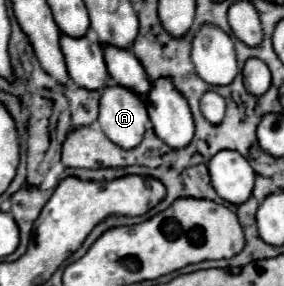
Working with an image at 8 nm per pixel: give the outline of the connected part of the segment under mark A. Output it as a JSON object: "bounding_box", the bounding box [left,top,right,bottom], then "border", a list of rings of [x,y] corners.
{"bounding_box":[98,86,148,148],"border":[[[124,86],[102,88],[98,124],[102,132],[122,148],[134,148],[142,142],[148,112],[142,98]]]}

